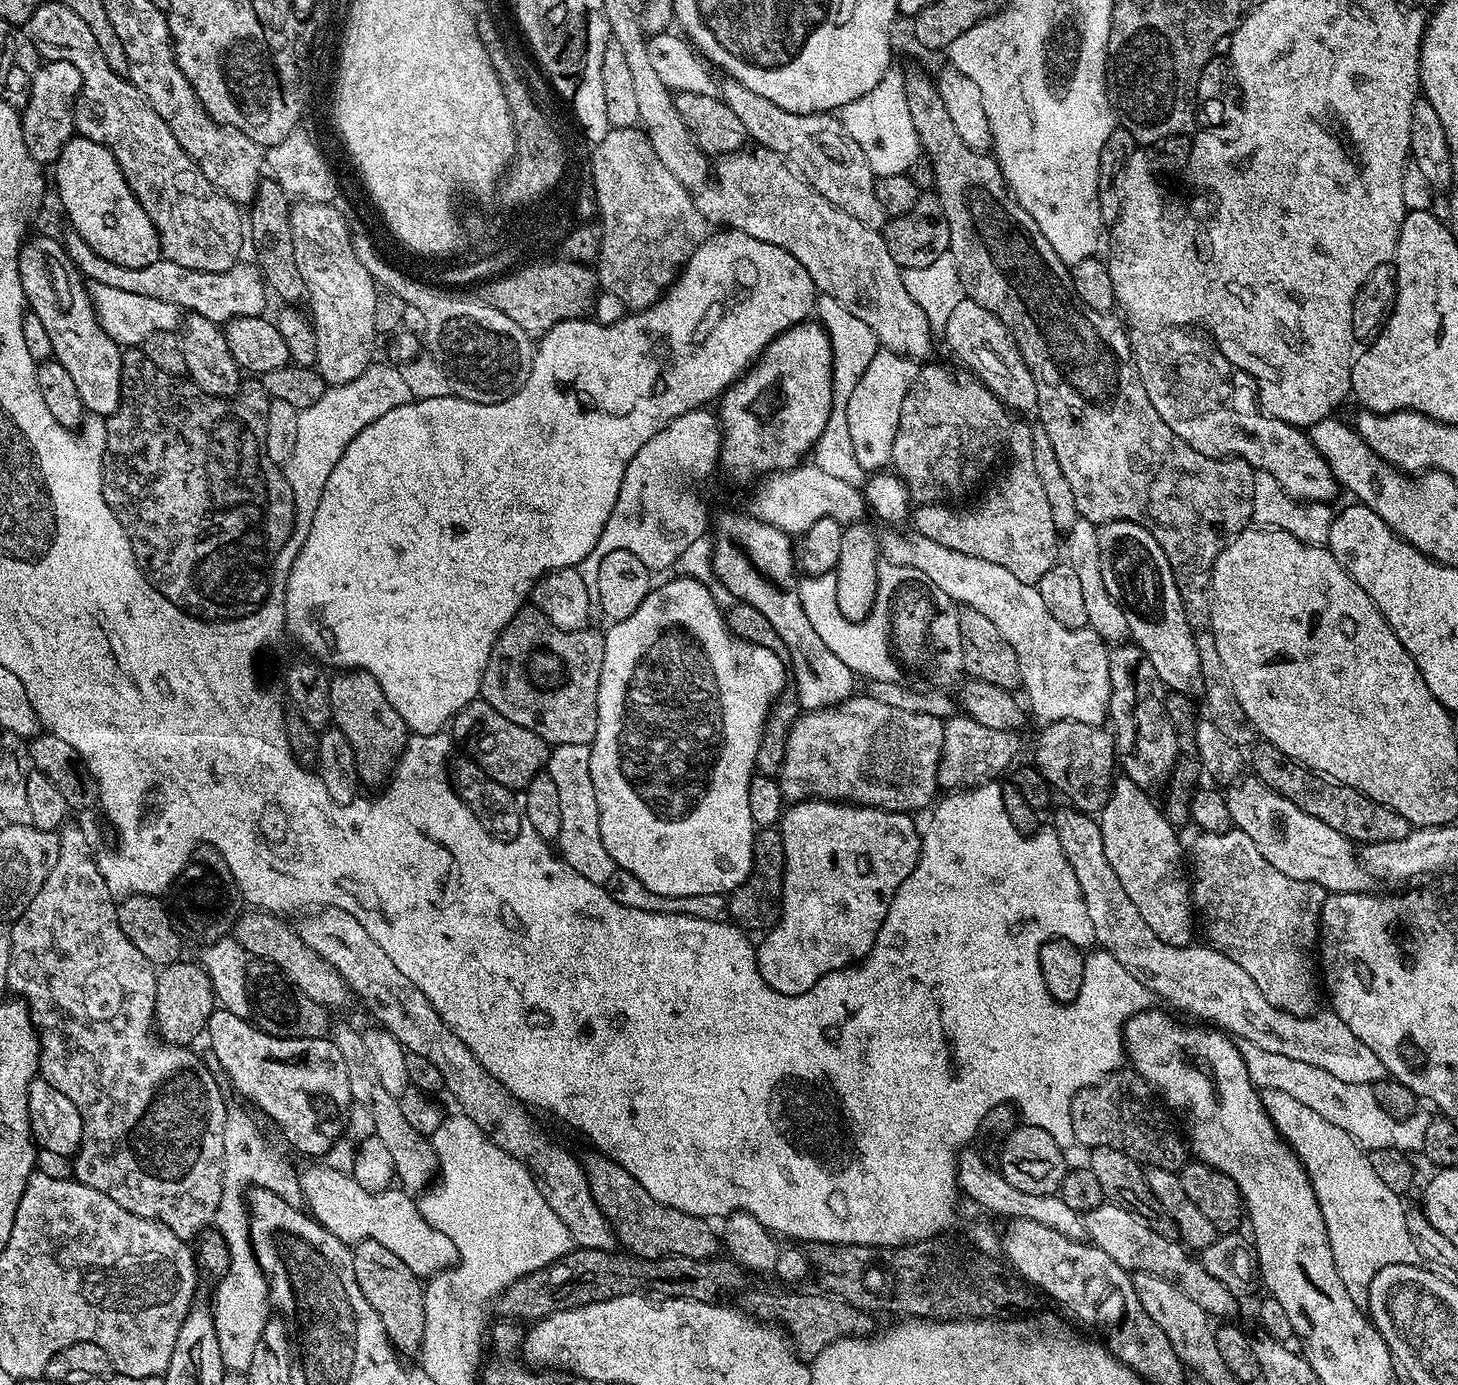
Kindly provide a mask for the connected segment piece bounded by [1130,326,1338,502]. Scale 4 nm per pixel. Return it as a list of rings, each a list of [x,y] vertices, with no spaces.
[[[1164,326],[1159,330],[1132,332],[1132,361],[1136,364],[1138,378],[1146,386],[1146,398],[1158,410],[1158,418],[1198,454],[1245,460],[1256,472],[1270,474],[1286,489],[1288,495],[1305,502],[1332,502],[1338,481],[1328,460],[1312,445],[1312,441],[1297,425],[1277,420],[1256,405],[1257,381],[1240,368],[1235,368],[1216,347],[1211,335],[1193,331],[1188,326]]]

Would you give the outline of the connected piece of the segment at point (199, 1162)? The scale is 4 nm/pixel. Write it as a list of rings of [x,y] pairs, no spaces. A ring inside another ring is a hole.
[[[65,823],[59,829],[58,862],[54,862],[50,874],[46,874],[42,890],[34,894],[30,906],[26,906],[24,913],[11,925],[6,988],[13,997],[28,1005],[32,1025],[36,1027],[36,1036],[40,1039],[39,1075],[50,1082],[50,1086],[62,1090],[62,1094],[66,1094],[66,1098],[70,1098],[70,1102],[78,1106],[78,1114],[82,1114],[82,1142],[72,1161],[73,1177],[80,1184],[102,1190],[102,1194],[114,1198],[114,1202],[118,1202],[122,1210],[130,1210],[130,1214],[138,1214],[147,1220],[156,1220],[174,1230],[180,1240],[192,1242],[215,1221],[224,1193],[224,1131],[230,1108],[229,1105],[224,1105],[224,1096],[220,1093],[220,1084],[216,1081],[215,1074],[200,1061],[198,1053],[191,1052],[193,1049],[183,1044],[169,1044],[160,1039],[154,1027],[157,969],[148,961],[146,954],[142,954],[142,950],[138,950],[138,946],[134,946],[130,938],[126,938],[122,926],[118,926],[117,901],[110,894],[100,868],[96,865],[92,848],[88,845],[88,836],[78,825],[72,823]]]

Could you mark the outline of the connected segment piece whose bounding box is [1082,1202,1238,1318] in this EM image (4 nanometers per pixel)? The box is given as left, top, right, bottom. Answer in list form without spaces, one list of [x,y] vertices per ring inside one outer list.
[[[1105,1202],[1102,1206],[1083,1213],[1082,1217],[1087,1239],[1097,1248],[1106,1250],[1106,1254],[1110,1254],[1110,1258],[1114,1258],[1114,1262],[1118,1262],[1118,1266],[1122,1266],[1127,1272],[1148,1272],[1151,1276],[1171,1280],[1178,1286],[1178,1290],[1182,1290],[1182,1294],[1186,1294],[1186,1298],[1202,1306],[1202,1310],[1210,1318],[1232,1318],[1235,1314],[1238,1297],[1226,1290],[1226,1286],[1222,1286],[1218,1278],[1207,1273],[1206,1266],[1202,1266],[1199,1259],[1179,1239],[1162,1238],[1162,1234],[1150,1230],[1150,1226],[1146,1226],[1146,1222],[1138,1218],[1138,1214],[1117,1204]]]

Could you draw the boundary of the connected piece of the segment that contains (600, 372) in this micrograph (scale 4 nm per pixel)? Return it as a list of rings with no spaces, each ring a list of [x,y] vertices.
[[[716,230],[709,235],[707,240],[702,242],[702,246],[698,246],[698,250],[694,250],[694,254],[688,260],[688,263],[684,265],[680,275],[676,277],[675,284],[667,289],[667,292],[656,303],[651,304],[650,307],[633,311],[631,314],[625,314],[621,320],[613,324],[600,324],[594,318],[563,320],[553,326],[545,336],[539,337],[534,348],[530,378],[526,378],[522,390],[518,390],[510,398],[506,398],[497,404],[479,404],[453,394],[442,398],[416,400],[402,406],[394,406],[394,410],[386,410],[386,414],[382,414],[382,418],[370,422],[358,433],[354,438],[354,442],[350,442],[350,446],[346,446],[342,458],[338,458],[338,466],[334,466],[334,470],[330,470],[330,479],[326,482],[325,488],[322,489],[322,499],[318,501],[318,512],[314,514],[314,522],[310,522],[310,534],[306,534],[306,542],[302,542],[302,550],[298,550],[298,558],[294,558],[294,566],[290,570],[286,582],[286,602],[284,603],[286,618],[284,623],[290,636],[292,632],[293,638],[308,651],[305,653],[311,659],[327,666],[329,669],[369,672],[378,682],[378,686],[382,686],[386,699],[390,701],[390,706],[394,706],[394,710],[398,710],[398,714],[402,718],[404,725],[407,726],[409,733],[417,736],[429,736],[435,732],[445,731],[446,725],[455,720],[456,715],[471,700],[479,697],[482,674],[486,670],[486,662],[490,662],[490,650],[494,650],[494,642],[498,642],[502,630],[518,615],[521,605],[531,597],[532,588],[546,573],[553,572],[555,568],[575,568],[583,565],[584,559],[594,550],[594,546],[598,546],[598,542],[602,538],[602,530],[606,530],[606,522],[610,522],[614,502],[618,502],[618,494],[622,490],[622,478],[626,474],[626,466],[630,462],[630,458],[634,458],[634,454],[638,454],[638,450],[642,450],[642,446],[646,442],[650,442],[650,438],[654,438],[654,434],[658,434],[658,430],[662,430],[674,418],[678,418],[695,408],[711,405],[711,400],[712,403],[719,401],[724,391],[730,388],[734,381],[740,379],[756,363],[758,357],[766,350],[766,346],[770,346],[770,342],[774,342],[774,338],[778,338],[778,334],[790,330],[795,324],[805,323],[813,315],[817,295],[816,287],[806,270],[806,266],[802,266],[802,262],[798,262],[798,258],[794,258],[794,254],[786,254],[786,250],[782,250],[770,242],[758,242],[758,238],[750,238],[750,234],[742,234],[731,230]]]

